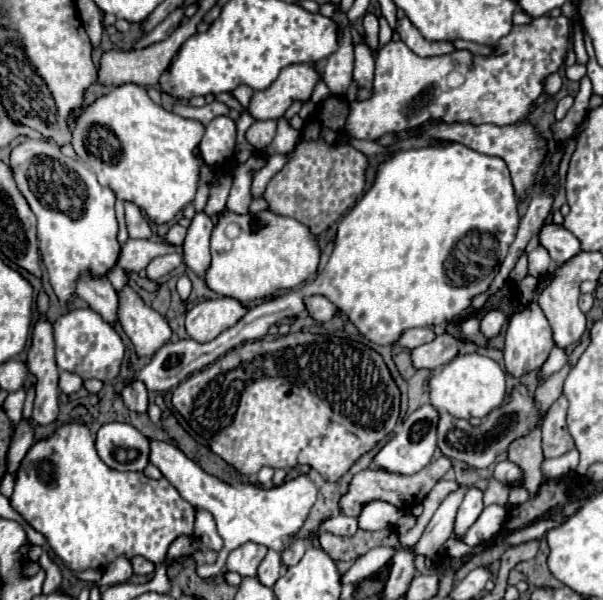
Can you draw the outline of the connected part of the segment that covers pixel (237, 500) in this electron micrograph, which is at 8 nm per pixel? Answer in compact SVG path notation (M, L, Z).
M152 440L152 454L150 462L160 468L164 478L180 492L180 496L192 504L196 510L208 510L214 516L216 530L224 540L224 548L218 552L216 564L204 564L197 568L196 574L210 582L224 570L226 556L246 542L264 544L276 552L282 552L292 544L296 532L302 528L304 520L310 514L312 504L316 502L316 486L310 476L298 476L290 482L284 482L276 488L262 488L251 483L237 483L230 486L210 474L206 474L194 460L190 460L180 448L166 442Z

